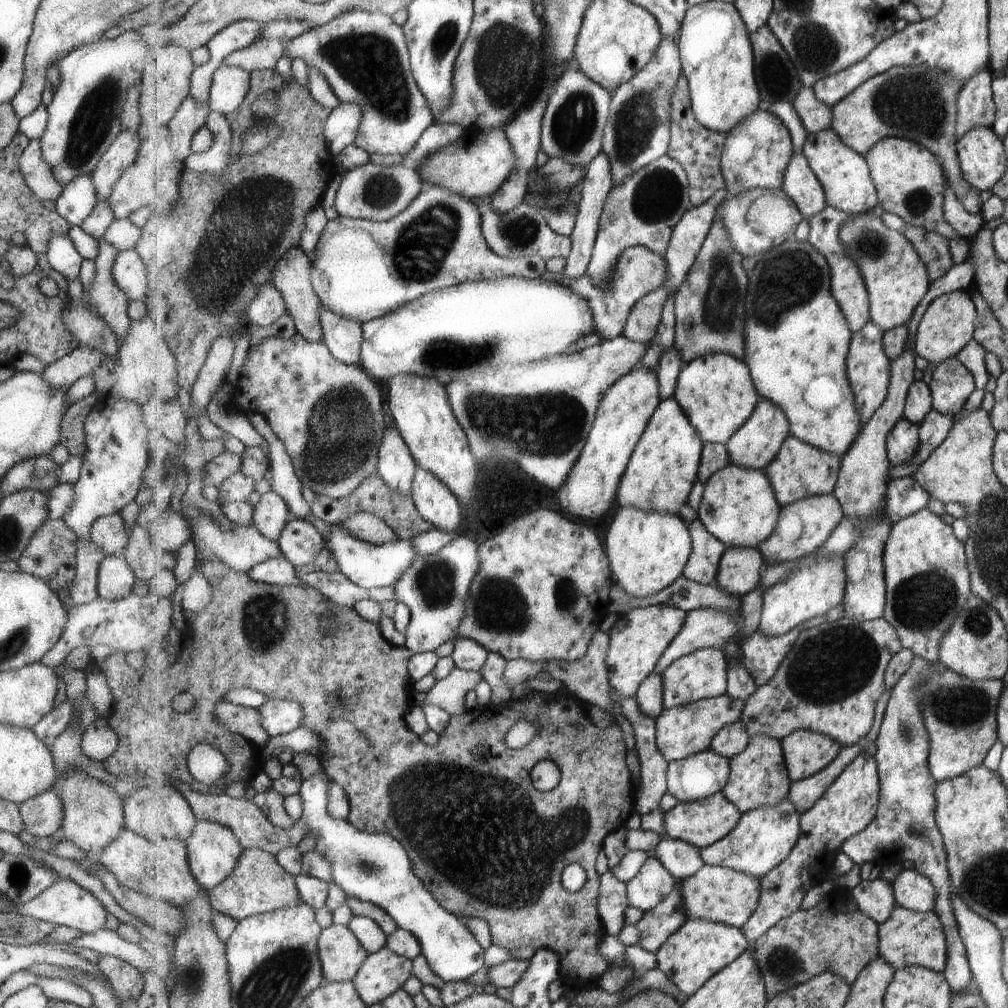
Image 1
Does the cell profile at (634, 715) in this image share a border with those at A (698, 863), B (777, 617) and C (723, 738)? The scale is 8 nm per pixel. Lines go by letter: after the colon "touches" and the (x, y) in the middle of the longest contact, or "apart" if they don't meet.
A: touches (660, 841)
B: apart
C: apart

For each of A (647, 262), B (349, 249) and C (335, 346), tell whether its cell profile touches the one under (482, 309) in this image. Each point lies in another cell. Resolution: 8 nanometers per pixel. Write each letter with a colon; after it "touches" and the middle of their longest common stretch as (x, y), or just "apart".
A: touches (584, 297)
B: touches (450, 287)
C: touches (362, 344)

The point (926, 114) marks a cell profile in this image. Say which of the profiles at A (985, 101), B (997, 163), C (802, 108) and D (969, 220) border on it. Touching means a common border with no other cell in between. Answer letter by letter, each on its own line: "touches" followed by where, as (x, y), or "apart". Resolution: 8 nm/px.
A: touches (956, 113)
B: touches (961, 171)
C: touches (832, 118)
D: touches (958, 201)

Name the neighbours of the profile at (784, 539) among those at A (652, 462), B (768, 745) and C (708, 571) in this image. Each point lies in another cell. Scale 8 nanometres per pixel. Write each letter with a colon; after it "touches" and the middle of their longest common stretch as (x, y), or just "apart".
A: apart
B: apart
C: apart

